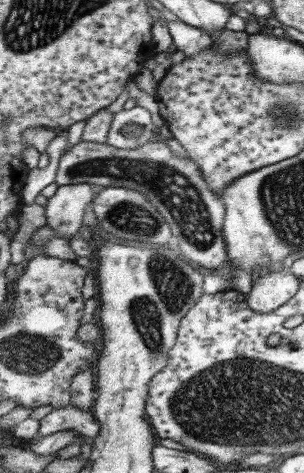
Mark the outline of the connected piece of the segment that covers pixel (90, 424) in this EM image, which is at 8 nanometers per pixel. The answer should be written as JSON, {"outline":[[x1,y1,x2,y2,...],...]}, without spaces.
{"outline":[[68,405,63,409,53,409,41,420,39,437,67,430,79,431,84,436,95,439,102,432,102,427,93,412]]}

